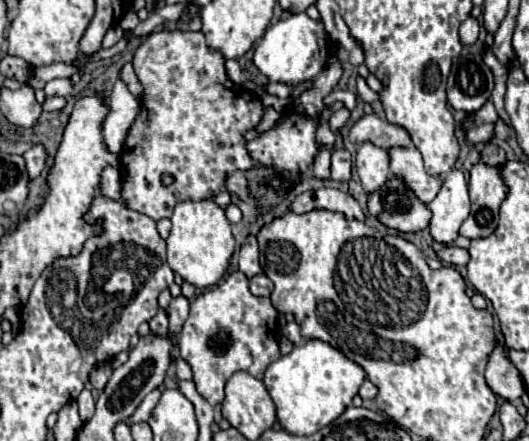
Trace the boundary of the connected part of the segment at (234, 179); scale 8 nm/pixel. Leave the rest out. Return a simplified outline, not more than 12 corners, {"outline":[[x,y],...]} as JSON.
{"outline":[[242,171],[226,179],[226,189],[242,201],[250,197],[248,181]]}

